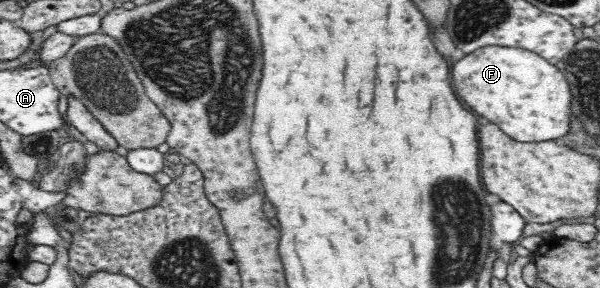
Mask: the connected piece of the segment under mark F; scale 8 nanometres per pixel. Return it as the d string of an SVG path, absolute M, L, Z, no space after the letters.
M488 45L452 65L452 87L478 115L504 129L513 140L536 142L566 135L572 109L570 86L555 65L536 53L516 47Z

